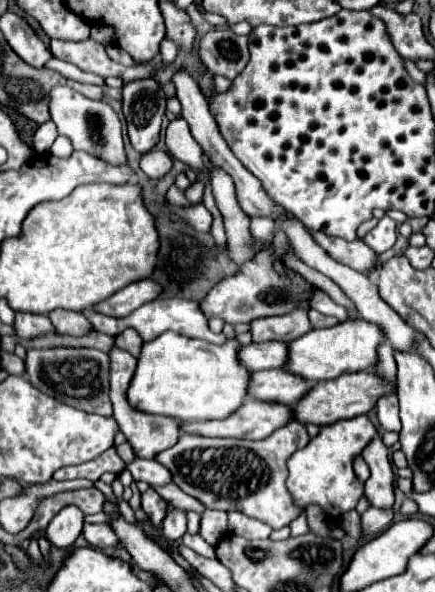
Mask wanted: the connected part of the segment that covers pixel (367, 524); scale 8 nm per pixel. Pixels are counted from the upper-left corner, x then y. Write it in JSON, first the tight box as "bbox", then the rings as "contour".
{"bbox":[361,508,393,536],"contour":[[[367,508],[361,514],[361,536],[369,536],[369,534],[381,532],[385,526],[389,526],[391,520],[393,520],[393,510]]]}

